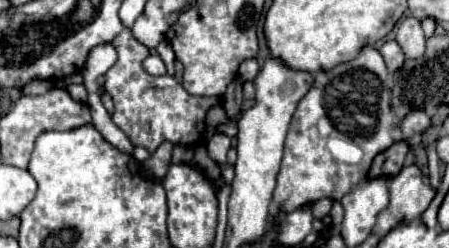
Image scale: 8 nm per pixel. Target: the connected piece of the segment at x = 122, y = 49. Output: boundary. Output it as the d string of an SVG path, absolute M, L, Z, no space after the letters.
M124 28L112 40L112 44L118 50L118 60L104 74L104 88L114 100L114 124L130 138L134 146L144 146L150 154L154 154L162 142L196 148L202 142L202 132L206 132L206 114L220 102L220 98L192 96L174 76L150 76L148 72L144 72L142 60L148 56L148 48L140 42L132 42L132 34L128 28Z

